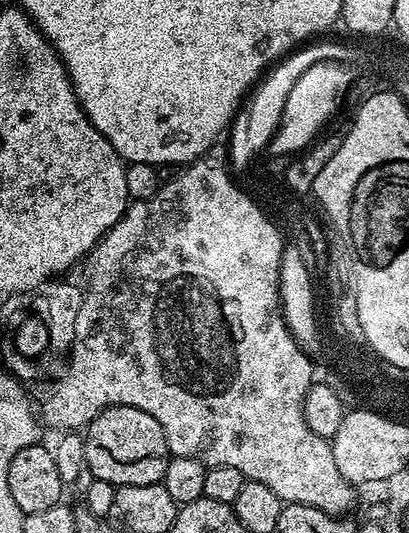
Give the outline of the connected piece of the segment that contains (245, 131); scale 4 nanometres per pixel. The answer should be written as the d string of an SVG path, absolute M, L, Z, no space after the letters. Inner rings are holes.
M321 41L298 46L292 53L284 56L252 88L251 94L242 102L241 109L237 112L227 135L229 159L235 166L247 166L269 142L274 142L277 126L281 123L283 109L287 105L287 96L291 94L291 89L295 89L295 81L299 81L299 77L303 77L303 73L307 73L307 69L311 69L311 65L316 63L345 63L348 60L349 51L343 44L317 42Z

